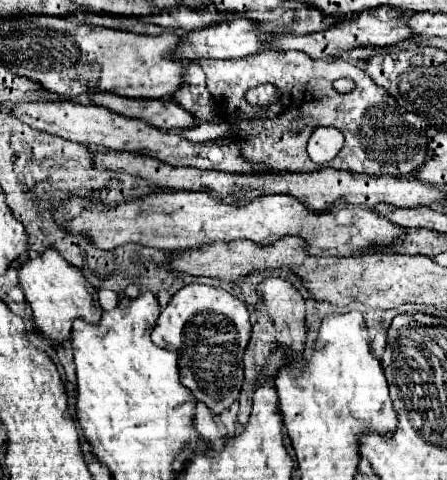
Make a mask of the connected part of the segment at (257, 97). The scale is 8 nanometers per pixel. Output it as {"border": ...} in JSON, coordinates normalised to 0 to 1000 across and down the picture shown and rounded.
{"border":[[[579,177],[575,185],[562,185],[553,194],[553,206],[562,210],[562,219],[606,219],[611,210],[620,210],[620,194],[611,177]]]}

